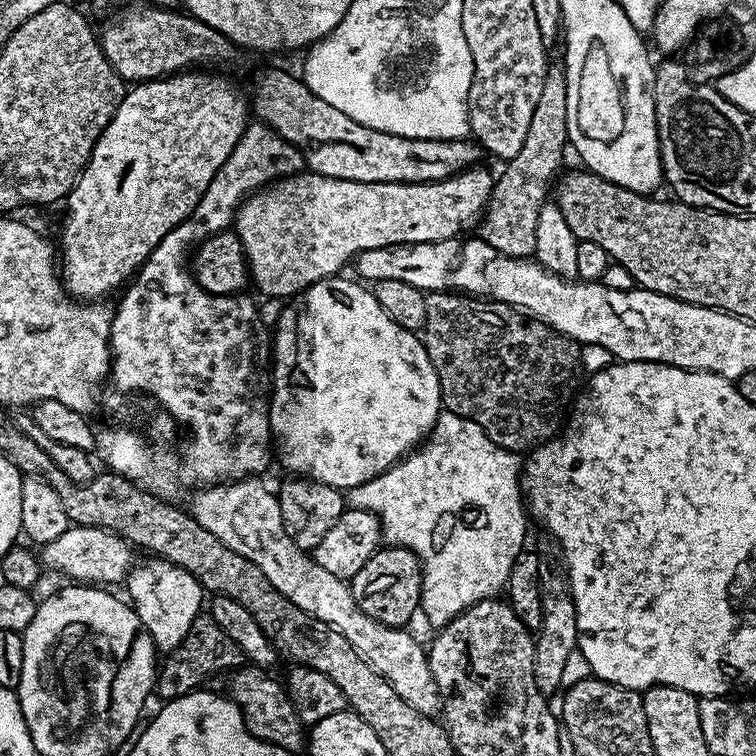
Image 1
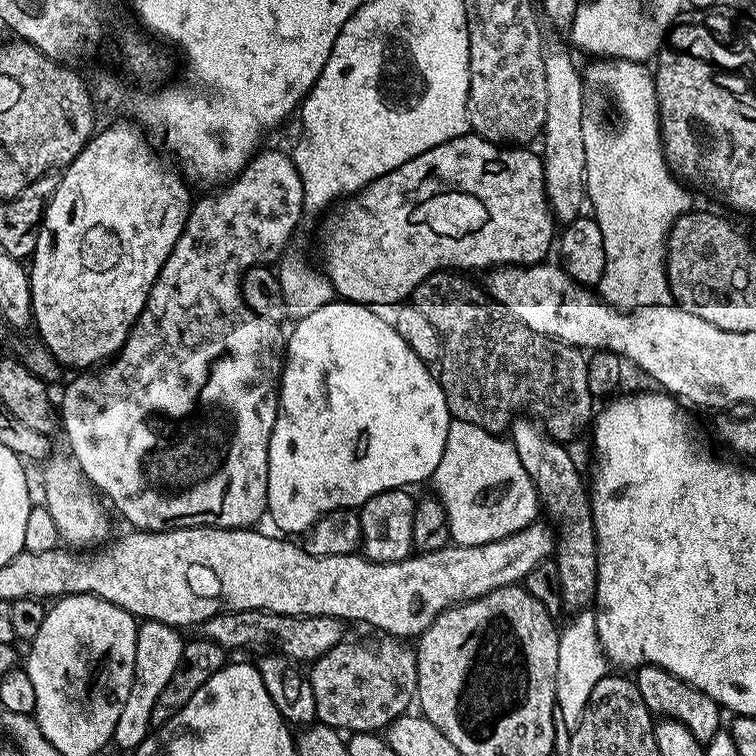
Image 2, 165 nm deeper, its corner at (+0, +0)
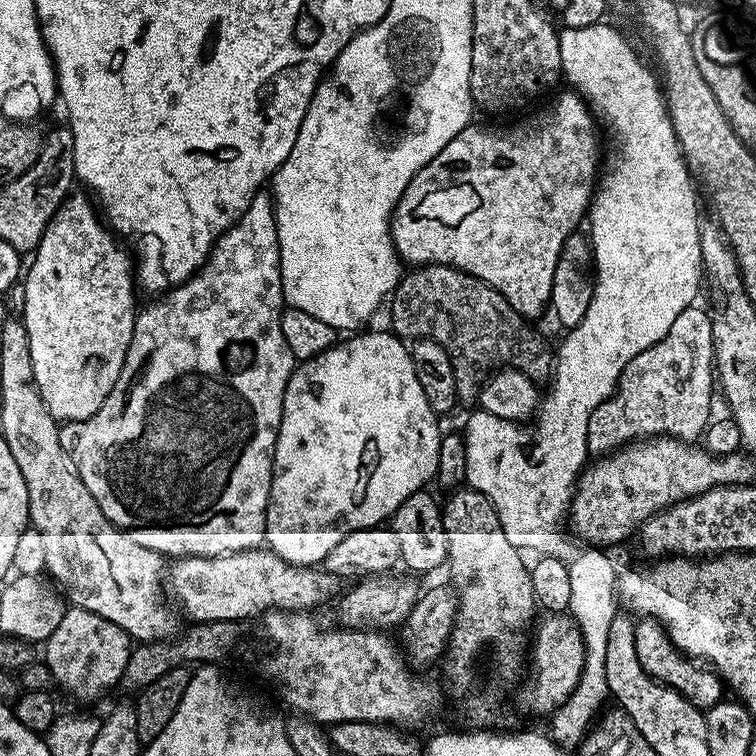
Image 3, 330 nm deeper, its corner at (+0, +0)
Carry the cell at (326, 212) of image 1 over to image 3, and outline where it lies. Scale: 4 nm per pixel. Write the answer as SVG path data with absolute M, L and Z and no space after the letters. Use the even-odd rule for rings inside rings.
M564 90L560 101L553 108L538 113L536 120L530 121L529 124L514 125L512 132L499 132L496 128L475 128L475 126L464 128L450 142L450 146L442 150L442 154L426 162L426 166L422 166L422 170L418 170L414 178L410 178L410 186L406 186L402 198L397 202L392 212L392 245L396 248L397 256L408 266L445 264L462 270L486 282L494 290L498 290L498 294L502 294L502 298L506 298L506 302L514 306L519 316L523 316L529 322L535 321L535 316L542 315L549 307L554 282L554 266L558 266L558 254L562 254L562 246L566 238L573 235L579 229L576 227L585 219L598 187L598 173L601 171L600 136L596 133L596 128L598 129L597 121L589 112L588 105L584 103L582 97L571 90Z

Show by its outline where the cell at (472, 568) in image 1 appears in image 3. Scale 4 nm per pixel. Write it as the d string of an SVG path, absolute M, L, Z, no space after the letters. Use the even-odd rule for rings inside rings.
M601 22L594 26L578 26L577 28L561 27L558 32L558 54L560 55L560 71L566 84L568 80L567 87L584 99L589 112L603 127L604 124L608 127L608 136L612 139L612 152L616 155L612 160L612 165L608 168L608 173L606 173L606 168L603 175L599 177L598 187L586 213L586 224L592 227L590 243L594 261L594 287L590 298L590 307L586 309L586 318L582 318L582 322L578 322L576 328L567 329L563 333L564 341L561 342L560 349L558 347L555 349L554 371L550 377L552 389L546 392L546 395L541 399L538 415L531 425L533 428L528 429L528 426L521 426L515 420L503 420L489 412L476 410L476 413L469 418L468 425L462 428L462 435L464 437L464 449L466 450L466 474L464 479L467 487L478 490L482 494L486 494L486 498L490 498L494 510L498 510L498 522L502 522L502 530L506 530L506 538L510 538L510 546L521 550L529 548L530 551L536 552L532 554L553 556L559 560L570 561L574 556L573 541L569 539L566 532L566 537L564 537L564 532L560 529L560 519L563 516L565 519L569 515L574 495L574 485L579 481L580 474L584 471L586 461L590 456L588 435L586 434L586 426L590 426L590 414L594 414L594 410L598 410L598 406L602 406L602 402L606 402L611 398L614 391L614 382L620 379L626 362L630 362L630 358L634 358L634 354L642 354L642 350L654 346L654 342L658 342L664 337L666 330L670 330L674 318L678 318L678 314L682 314L682 310L693 307L695 300L692 299L700 292L700 280L702 284L702 265L700 263L700 225L702 220L701 217L699 218L700 208L696 205L697 189L694 187L694 178L688 171L688 165L684 162L684 155L680 153L680 147L676 141L668 111L664 109L664 97L656 87L655 79L653 77L651 79L642 70L641 64L634 58L633 52L630 51L629 46L622 40L617 30L611 28L608 22Z

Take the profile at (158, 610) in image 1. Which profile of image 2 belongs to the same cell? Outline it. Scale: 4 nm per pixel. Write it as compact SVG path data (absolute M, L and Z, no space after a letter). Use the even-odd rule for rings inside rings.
M157 620L143 621L136 630L134 646L134 678L130 686L130 695L126 698L126 706L122 706L122 715L118 717L118 726L114 726L112 744L115 747L134 750L153 731L152 715L154 702L158 702L158 694L166 682L178 670L178 662L182 662L182 650L186 643L185 637L177 629Z

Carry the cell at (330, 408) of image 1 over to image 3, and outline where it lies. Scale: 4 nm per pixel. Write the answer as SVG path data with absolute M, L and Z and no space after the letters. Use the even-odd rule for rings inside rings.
M364 330L359 334L349 335L352 336L349 340L341 339L332 348L328 348L312 360L297 363L286 386L286 394L282 402L282 422L272 459L272 485L266 510L264 544L278 558L291 564L323 565L326 554L330 554L330 550L334 550L334 546L338 546L338 542L342 542L342 538L346 538L346 534L354 534L354 530L375 528L391 521L394 510L398 510L398 506L402 506L402 502L406 502L406 498L410 498L410 494L421 491L427 485L424 483L428 479L431 481L436 475L442 429L436 425L438 413L430 406L430 402L422 390L422 382L418 382L418 374L414 374L414 362L409 345L391 331L368 331Z

